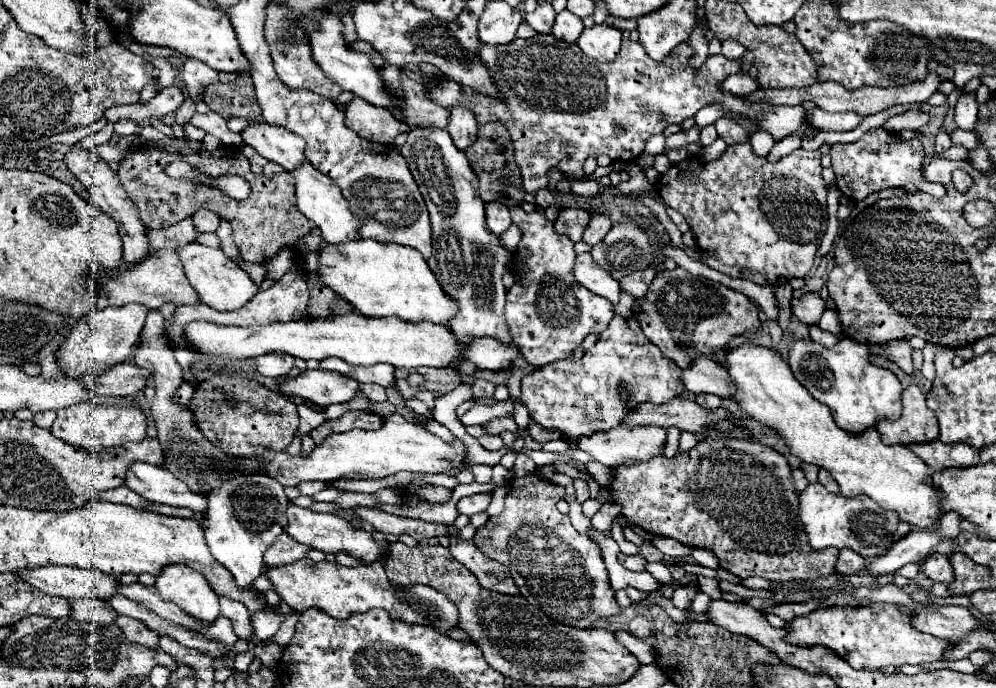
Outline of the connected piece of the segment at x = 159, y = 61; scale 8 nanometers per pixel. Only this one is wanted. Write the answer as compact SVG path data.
M154 57L152 63L158 69L158 87L164 89L164 87L172 85L176 79L176 69L170 65L170 61L164 57Z

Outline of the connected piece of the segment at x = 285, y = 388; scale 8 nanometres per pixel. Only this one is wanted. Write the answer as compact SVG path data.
M306 371L294 379L282 377L280 389L284 395L298 395L314 401L320 407L328 407L332 403L348 403L360 391L360 383L332 371Z

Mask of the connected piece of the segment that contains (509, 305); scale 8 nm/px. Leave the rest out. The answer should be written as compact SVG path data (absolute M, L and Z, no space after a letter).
M512 207L510 213L512 213L514 225L522 231L522 239L520 239L516 251L512 253L512 269L510 271L514 273L516 281L506 293L506 321L510 325L512 341L516 347L520 347L522 357L534 367L544 367L552 361L572 357L574 349L578 345L582 345L586 335L602 333L608 327L610 319L614 317L614 309L606 299L584 289L574 279L576 251L574 251L574 243L570 241L570 237L564 237L562 233L552 231L552 221L548 221L538 211L526 213L522 207Z

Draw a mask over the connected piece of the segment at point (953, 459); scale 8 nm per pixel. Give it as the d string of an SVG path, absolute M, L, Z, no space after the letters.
M932 441L926 445L910 445L918 457L930 467L932 473L948 469L948 467L972 467L980 461L980 453L976 447L956 443L956 445L944 445L942 441Z

